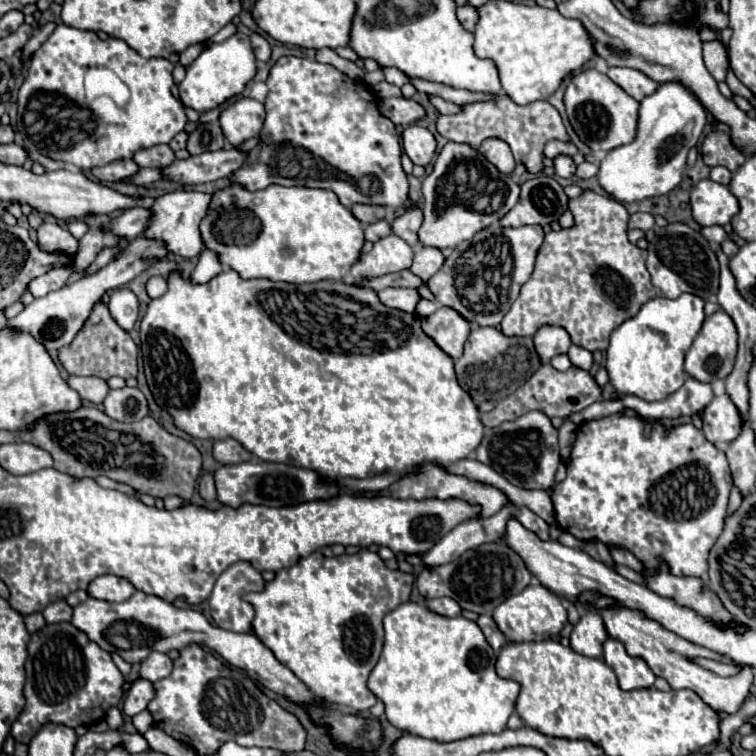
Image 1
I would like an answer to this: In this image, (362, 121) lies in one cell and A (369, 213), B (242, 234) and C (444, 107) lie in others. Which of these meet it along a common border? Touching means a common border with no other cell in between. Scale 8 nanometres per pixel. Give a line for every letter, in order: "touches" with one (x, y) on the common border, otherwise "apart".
A: touches (370, 203)
B: touches (294, 186)
C: apart

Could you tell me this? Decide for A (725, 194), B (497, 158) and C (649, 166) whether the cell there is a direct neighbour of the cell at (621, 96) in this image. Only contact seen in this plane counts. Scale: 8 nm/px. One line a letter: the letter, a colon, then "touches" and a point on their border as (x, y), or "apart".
A: apart
B: apart
C: touches (636, 131)

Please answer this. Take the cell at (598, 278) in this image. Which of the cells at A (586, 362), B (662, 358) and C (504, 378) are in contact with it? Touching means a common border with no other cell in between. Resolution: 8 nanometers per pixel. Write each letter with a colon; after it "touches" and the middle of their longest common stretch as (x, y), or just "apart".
A: touches (582, 347)
B: touches (627, 319)
C: touches (515, 335)

